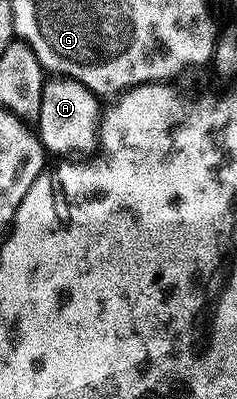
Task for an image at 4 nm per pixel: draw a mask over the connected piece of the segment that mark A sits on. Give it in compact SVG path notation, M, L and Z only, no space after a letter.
M52 76L44 83L42 108L34 129L40 135L40 143L49 155L92 156L100 146L101 117L102 102L97 95L90 93L82 83L73 78Z

